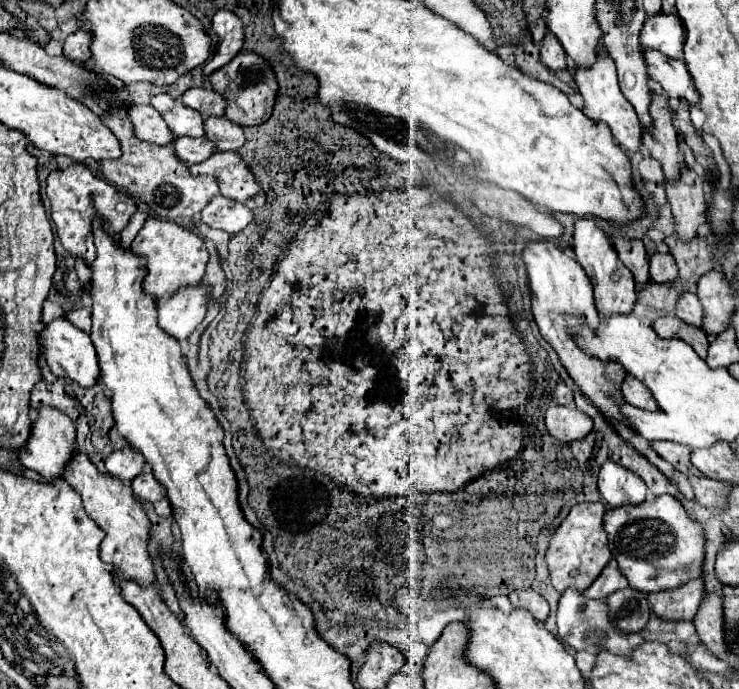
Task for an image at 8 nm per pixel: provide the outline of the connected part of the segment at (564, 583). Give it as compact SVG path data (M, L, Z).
M582 502L572 506L570 514L562 520L558 530L554 532L550 540L550 548L546 552L546 562L550 570L552 586L558 592L564 592L566 588L578 588L584 592L602 572L602 568L612 558L606 532L602 528L602 518L606 514L604 502Z

